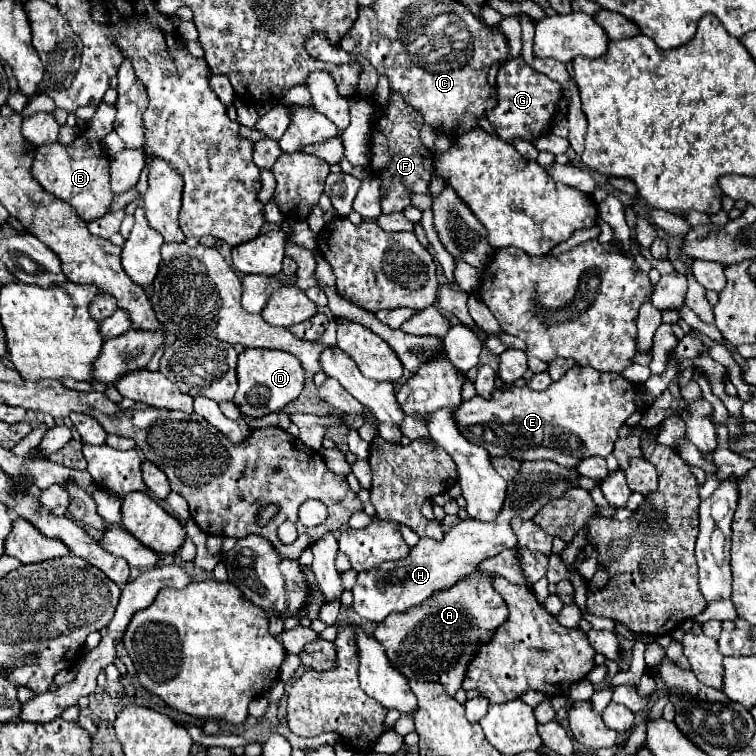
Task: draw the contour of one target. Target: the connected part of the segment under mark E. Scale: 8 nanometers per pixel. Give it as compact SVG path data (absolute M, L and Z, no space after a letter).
M572 366L558 382L552 382L546 390L534 392L528 386L508 386L506 390L494 390L492 398L486 400L482 396L474 396L464 402L458 410L458 426L460 432L474 444L488 450L492 458L510 456L516 460L556 460L560 466L578 466L584 458L602 456L606 458L614 450L614 442L618 438L618 430L624 422L640 410L644 388L636 388L630 380L626 380L618 372L598 372L592 366Z

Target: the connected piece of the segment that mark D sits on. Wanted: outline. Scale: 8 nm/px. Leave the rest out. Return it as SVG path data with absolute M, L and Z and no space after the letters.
M246 348L238 356L238 392L234 396L234 404L248 418L264 418L272 412L280 412L286 404L294 402L304 388L304 370L300 362L288 354L278 350L252 350Z

